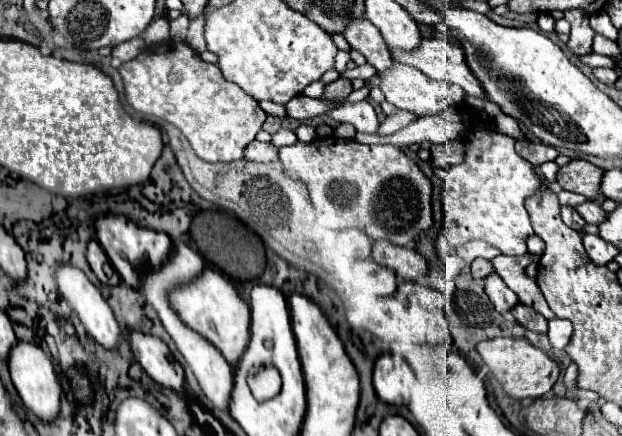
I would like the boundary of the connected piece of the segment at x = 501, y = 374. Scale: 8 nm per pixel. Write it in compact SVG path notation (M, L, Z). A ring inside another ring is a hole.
M495 337L489 341L481 341L477 345L479 355L491 369L491 373L497 377L497 381L503 385L505 393L511 395L513 399L525 399L525 397L543 397L551 391L559 377L559 367L557 363L543 353L541 349L533 347L529 339L513 339L513 337Z

